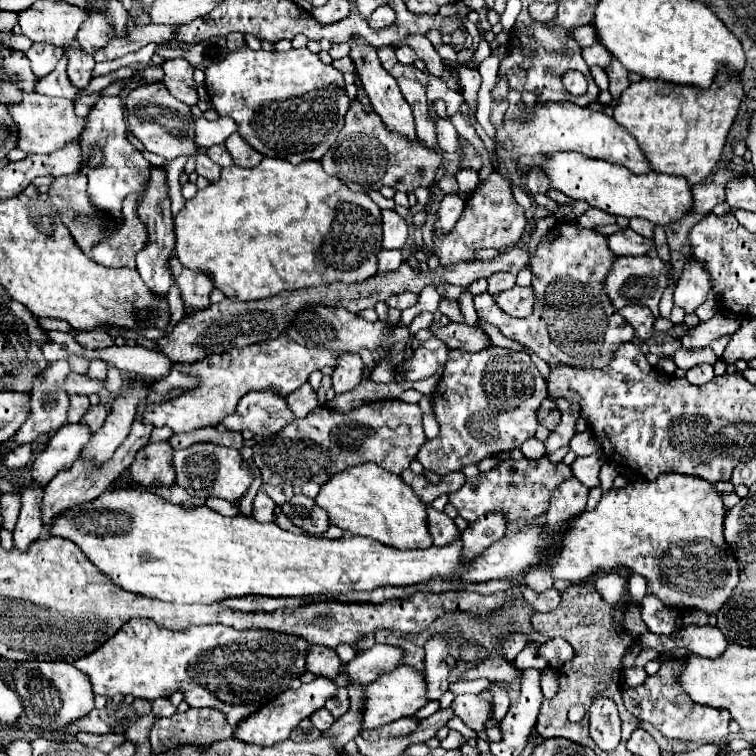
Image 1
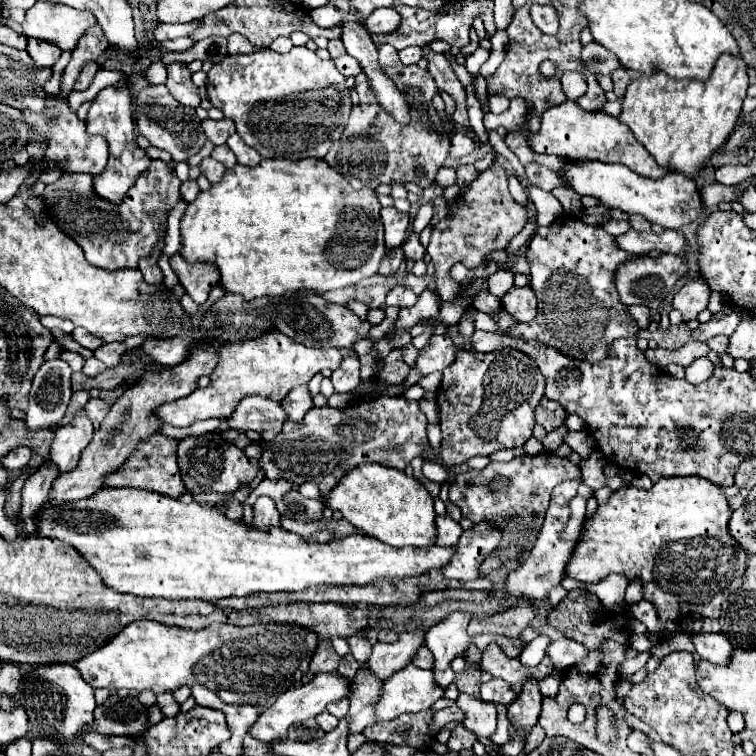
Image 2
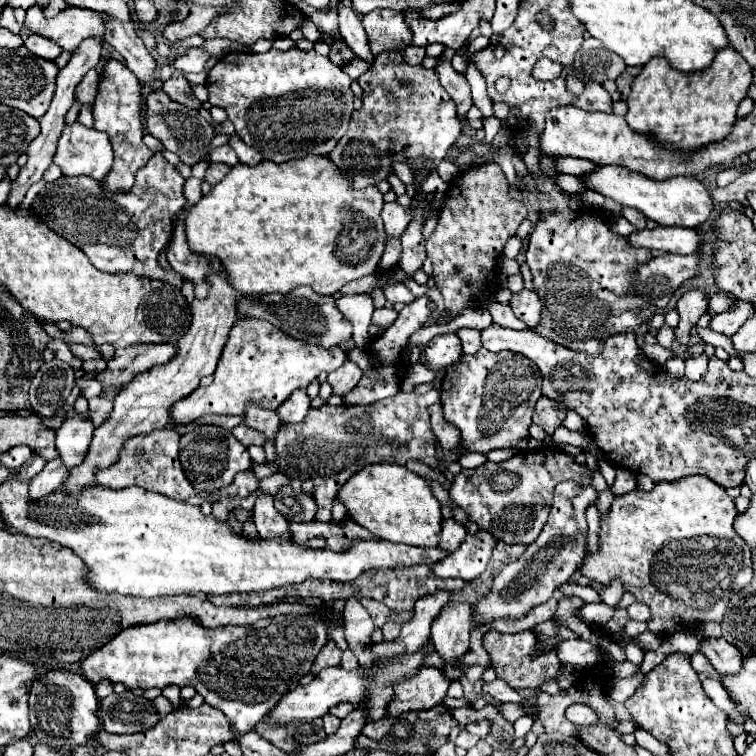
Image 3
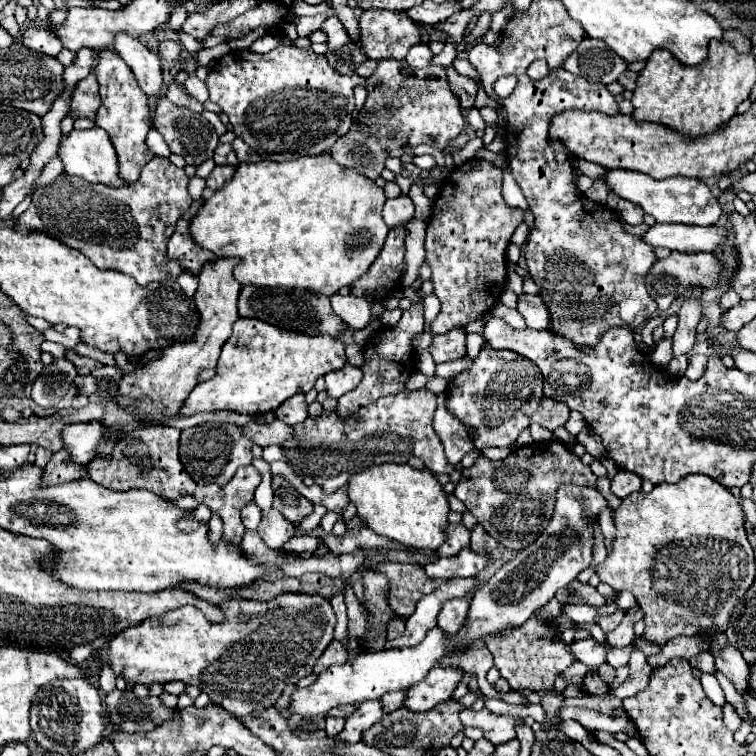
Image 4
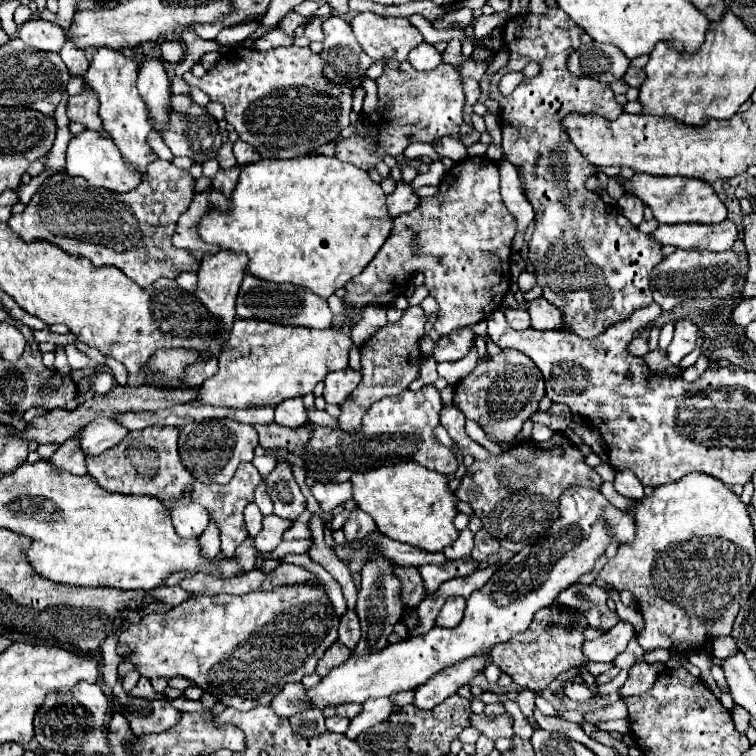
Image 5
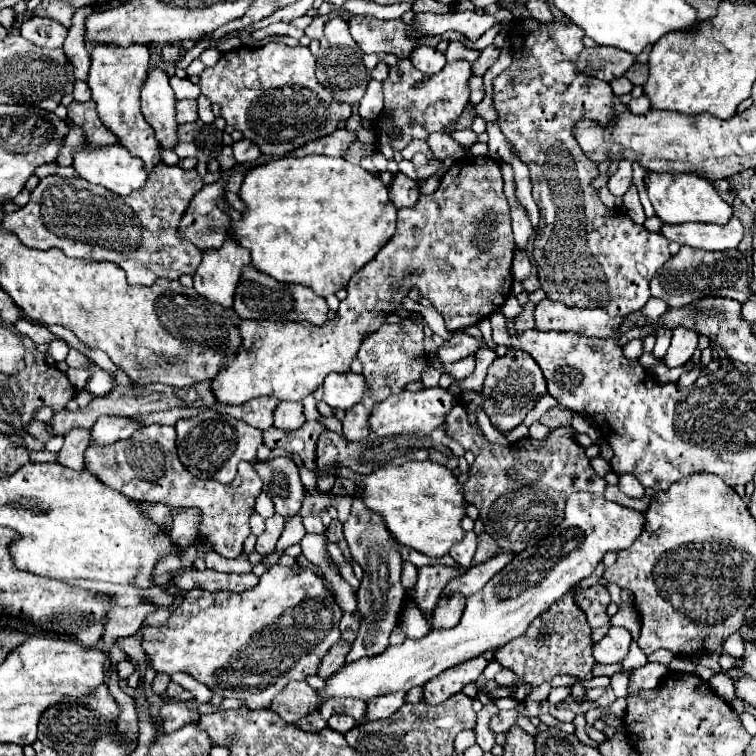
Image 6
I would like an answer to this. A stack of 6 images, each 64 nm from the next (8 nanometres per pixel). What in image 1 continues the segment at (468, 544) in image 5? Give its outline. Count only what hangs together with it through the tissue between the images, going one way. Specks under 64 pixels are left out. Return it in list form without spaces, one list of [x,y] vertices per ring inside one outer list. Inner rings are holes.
[[[428,506],[428,532],[432,536],[434,544],[450,544],[458,536],[458,528],[454,522],[444,514]]]

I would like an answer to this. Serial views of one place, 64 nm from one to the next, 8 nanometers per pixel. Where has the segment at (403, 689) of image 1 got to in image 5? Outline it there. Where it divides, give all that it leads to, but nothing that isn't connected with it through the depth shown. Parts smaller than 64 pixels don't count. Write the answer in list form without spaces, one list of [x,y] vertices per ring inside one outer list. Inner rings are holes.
[[[472,656],[470,660],[462,660],[462,664],[452,664],[450,668],[442,668],[438,676],[432,676],[422,684],[422,688],[414,690],[414,706],[422,710],[430,710],[448,696],[456,694],[456,690],[470,682],[474,674],[478,674],[484,666],[484,656]]]

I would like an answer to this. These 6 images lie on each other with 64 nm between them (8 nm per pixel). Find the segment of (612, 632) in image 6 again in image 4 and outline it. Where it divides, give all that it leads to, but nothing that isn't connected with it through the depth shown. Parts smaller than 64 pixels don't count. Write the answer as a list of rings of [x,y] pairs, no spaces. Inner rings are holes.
[[[624,618],[622,624],[620,624],[614,632],[606,634],[608,644],[610,644],[610,646],[616,646],[616,648],[626,648],[626,646],[630,646],[630,644],[634,642],[634,630],[632,630],[632,628],[634,628],[634,624],[630,624],[630,620]],[[592,638],[574,640],[570,644],[570,652],[574,652],[574,660],[578,660],[594,670],[606,662],[606,648]]]

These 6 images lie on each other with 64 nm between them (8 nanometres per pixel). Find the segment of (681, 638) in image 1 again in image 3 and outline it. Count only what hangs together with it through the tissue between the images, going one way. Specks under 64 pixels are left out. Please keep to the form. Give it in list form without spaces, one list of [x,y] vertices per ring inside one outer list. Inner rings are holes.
[[[704,636],[702,644],[700,644],[700,652],[710,660],[710,664],[722,672],[722,674],[734,674],[740,670],[742,660],[740,660],[740,652],[738,648],[734,648],[732,644],[728,644],[722,636],[712,638],[712,636]]]

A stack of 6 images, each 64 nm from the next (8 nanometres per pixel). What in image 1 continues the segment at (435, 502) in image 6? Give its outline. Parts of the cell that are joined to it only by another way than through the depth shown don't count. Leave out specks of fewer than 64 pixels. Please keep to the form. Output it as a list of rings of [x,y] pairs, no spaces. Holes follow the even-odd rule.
[[[366,462],[366,464],[350,466],[344,472],[336,472],[320,488],[314,502],[322,510],[326,510],[330,524],[334,524],[334,526],[338,526],[338,528],[342,528],[350,534],[368,536],[368,538],[374,538],[380,544],[386,544],[386,546],[392,546],[392,548],[430,548],[432,546],[432,538],[430,538],[428,522],[426,522],[426,504],[422,504],[416,498],[412,488],[408,484],[404,484],[400,476],[396,476],[392,472],[386,472],[378,464]]]

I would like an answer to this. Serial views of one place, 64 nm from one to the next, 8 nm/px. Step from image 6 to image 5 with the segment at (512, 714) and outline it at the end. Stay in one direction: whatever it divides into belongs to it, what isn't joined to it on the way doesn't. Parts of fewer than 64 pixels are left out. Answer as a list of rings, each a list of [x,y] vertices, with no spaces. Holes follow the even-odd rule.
[[[472,714],[470,716],[470,726],[478,728],[490,740],[512,736],[512,716],[510,714],[492,716],[492,718],[486,716],[486,714]]]

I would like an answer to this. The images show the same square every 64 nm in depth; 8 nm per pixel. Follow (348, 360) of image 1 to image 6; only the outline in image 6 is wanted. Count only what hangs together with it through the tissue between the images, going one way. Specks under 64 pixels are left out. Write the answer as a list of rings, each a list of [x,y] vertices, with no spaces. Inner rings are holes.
[[[334,372],[324,380],[324,402],[328,406],[338,406],[342,410],[348,410],[350,406],[362,400],[364,392],[366,392],[366,382],[362,374]]]

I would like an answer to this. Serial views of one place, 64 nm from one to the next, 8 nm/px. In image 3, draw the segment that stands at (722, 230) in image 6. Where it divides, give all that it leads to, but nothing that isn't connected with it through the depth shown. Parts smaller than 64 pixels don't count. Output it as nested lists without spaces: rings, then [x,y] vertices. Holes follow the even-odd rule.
[[[656,226],[654,230],[640,230],[628,236],[630,246],[646,250],[664,250],[674,254],[694,254],[700,246],[700,234],[692,228]]]

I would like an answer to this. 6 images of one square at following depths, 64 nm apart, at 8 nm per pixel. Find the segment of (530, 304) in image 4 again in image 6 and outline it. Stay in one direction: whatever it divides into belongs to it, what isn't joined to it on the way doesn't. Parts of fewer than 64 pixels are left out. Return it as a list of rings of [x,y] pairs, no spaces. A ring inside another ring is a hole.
[[[544,298],[542,302],[536,304],[534,310],[534,322],[538,330],[574,330],[590,338],[608,338],[614,334],[614,330],[622,324],[622,316],[608,316],[606,310],[594,308],[594,310],[578,310],[578,308],[568,308],[560,302],[552,302]]]

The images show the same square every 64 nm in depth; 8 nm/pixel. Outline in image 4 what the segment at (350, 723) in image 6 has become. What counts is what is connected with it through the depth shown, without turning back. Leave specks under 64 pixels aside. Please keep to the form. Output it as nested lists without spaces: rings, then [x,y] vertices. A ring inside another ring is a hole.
[[[326,716],[326,732],[328,736],[338,736],[344,728],[344,720],[336,718],[336,716]]]

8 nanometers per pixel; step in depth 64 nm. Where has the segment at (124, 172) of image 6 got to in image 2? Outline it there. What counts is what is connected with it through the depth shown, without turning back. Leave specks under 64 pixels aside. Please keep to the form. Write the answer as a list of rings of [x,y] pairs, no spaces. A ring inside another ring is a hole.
[[[46,96],[46,106],[42,112],[32,112],[32,110],[22,110],[22,118],[26,124],[32,128],[32,138],[48,138],[46,146],[46,156],[50,160],[58,160],[66,164],[66,172],[86,172],[92,176],[98,176],[106,162],[108,162],[108,144],[102,136],[88,136],[86,134],[86,124],[74,114],[74,110],[68,106],[66,100],[58,100],[52,96]]]

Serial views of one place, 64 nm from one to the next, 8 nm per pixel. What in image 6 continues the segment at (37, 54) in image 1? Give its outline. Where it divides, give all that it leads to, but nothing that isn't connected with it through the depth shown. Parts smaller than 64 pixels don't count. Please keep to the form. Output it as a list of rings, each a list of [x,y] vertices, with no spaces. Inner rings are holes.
[[[32,16],[20,26],[20,34],[40,48],[62,48],[66,38],[66,28],[50,18]]]

